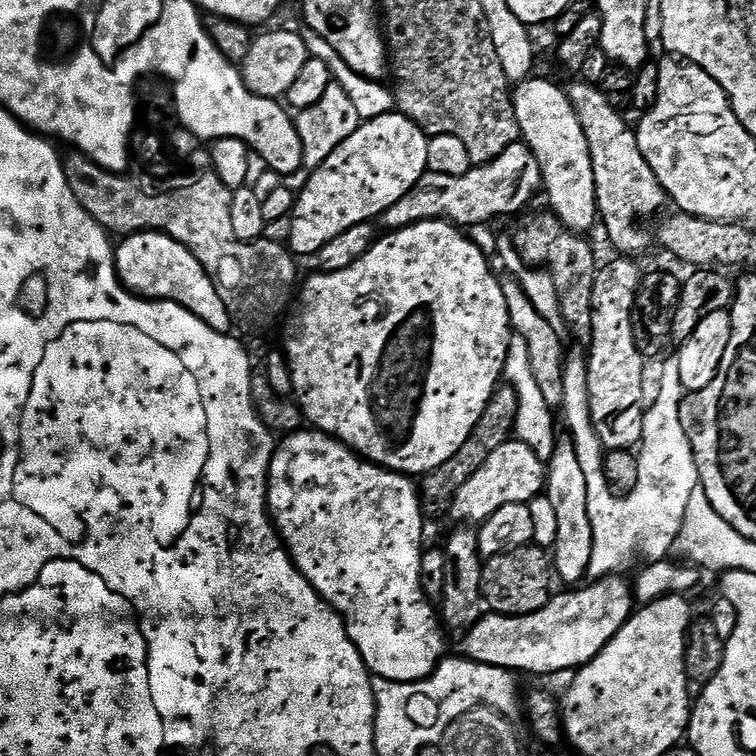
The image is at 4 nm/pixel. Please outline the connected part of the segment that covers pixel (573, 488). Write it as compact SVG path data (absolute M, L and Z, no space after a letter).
M568 434L557 439L554 454L546 462L546 495L558 518L558 538L554 545L555 571L559 579L561 576L568 583L565 585L579 585L579 580L588 576L590 554L594 550L594 526L590 526L585 471L578 462L574 442Z

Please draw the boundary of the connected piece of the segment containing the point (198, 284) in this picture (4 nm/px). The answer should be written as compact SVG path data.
M136 232L123 237L115 245L115 257L117 274L129 292L149 300L169 300L190 310L214 330L226 333L233 331L232 315L226 310L222 298L218 298L216 284L208 277L207 270L201 266L198 258L194 258L194 254L182 246L182 242L164 232Z

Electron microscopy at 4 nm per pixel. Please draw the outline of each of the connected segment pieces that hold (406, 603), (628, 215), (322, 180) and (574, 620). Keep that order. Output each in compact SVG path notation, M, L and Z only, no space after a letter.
M301 430L281 440L275 445L268 471L268 510L296 569L344 617L350 638L373 677L410 683L431 676L446 656L446 628L420 581L426 512L417 485L403 472L379 468L319 430Z
M595 84L567 85L566 91L574 110L578 114L578 122L582 122L582 130L586 133L586 142L590 142L590 162L594 162L594 190L598 198L599 219L604 221L611 241L614 242L617 253L624 258L632 258L635 252L644 252L648 248L648 232L640 228L640 216L652 216L663 204L669 203L662 182L654 178L654 170L650 170L650 162L642 158L642 150L638 150L635 127L624 121L624 116L608 101L603 87Z
M399 110L363 121L360 128L354 130L354 134L350 134L350 138L346 138L346 142L342 142L342 146L338 146L338 150L334 150L330 158L326 158L326 162L322 162L322 166L307 173L308 181L295 197L290 213L292 225L287 247L292 255L310 258L318 250L322 250L326 242L338 238L338 234L343 234L345 230L350 230L350 226L367 224L383 217L384 212L394 206L394 202L414 190L414 182L418 182L418 178L422 178L428 171L426 146L429 139L409 116Z
M617 574L614 576L605 576L592 582L589 588L581 587L579 590L564 590L561 594L553 595L551 600L546 602L546 606L542 606L542 610L538 610L534 614L522 614L521 616L507 616L501 612L489 611L487 614L481 616L480 620L469 630L463 633L464 638L464 652L463 655L469 660L477 660L480 664L489 664L490 666L498 666L499 668L509 668L511 672L517 674L525 674L529 672L532 676L552 676L555 672L568 672L580 668L584 664L588 664L597 656L605 646L610 642L610 638L614 638L614 634L618 634L618 630L622 630L624 623L632 617L634 611L634 588L631 583L624 581L623 575Z

